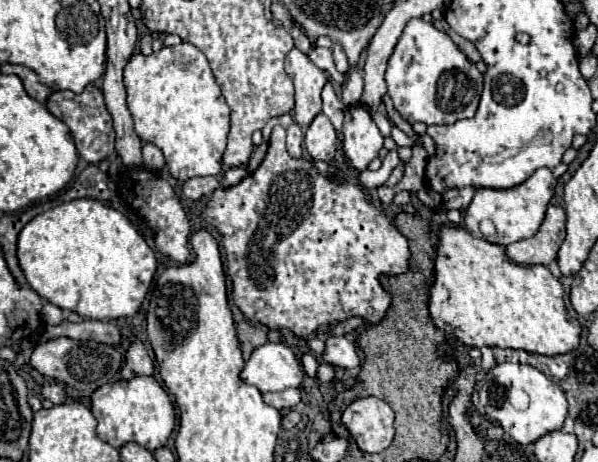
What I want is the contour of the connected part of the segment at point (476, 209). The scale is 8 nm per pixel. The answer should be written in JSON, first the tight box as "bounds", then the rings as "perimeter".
{"bounds":[463,167,557,245],"perimeter":[[[541,167],[537,169],[525,183],[513,187],[513,189],[503,189],[503,191],[495,191],[495,189],[477,189],[475,191],[475,197],[469,205],[469,209],[463,213],[463,221],[467,225],[467,229],[475,235],[475,237],[481,237],[481,231],[479,231],[479,223],[483,219],[489,219],[493,221],[495,225],[495,233],[485,237],[487,241],[491,243],[497,243],[497,245],[511,245],[515,241],[521,241],[521,239],[529,239],[537,233],[543,217],[545,217],[545,209],[553,197],[553,189],[557,185],[557,179],[553,177],[551,169],[547,167]]]}

